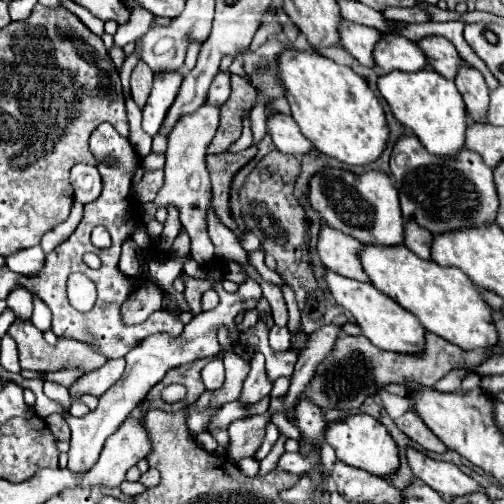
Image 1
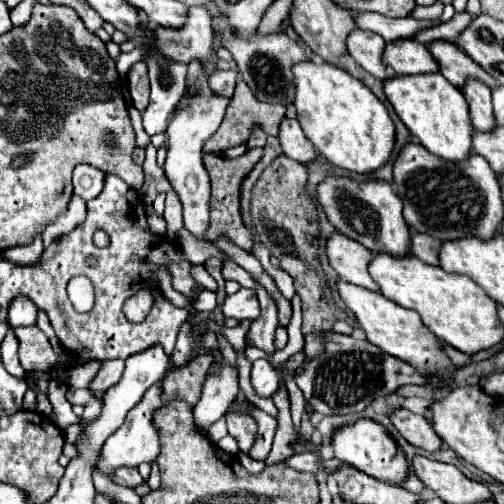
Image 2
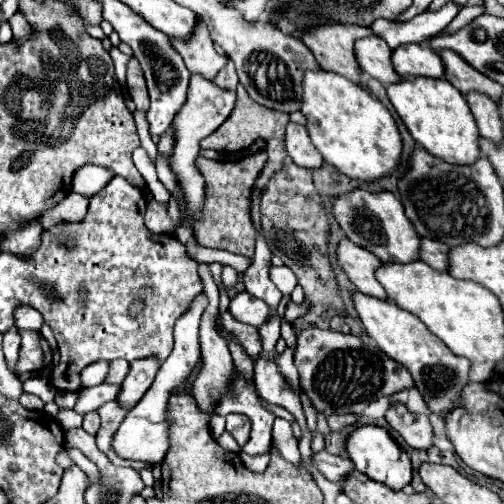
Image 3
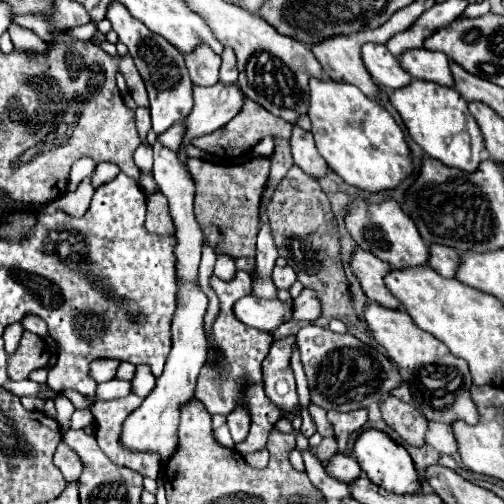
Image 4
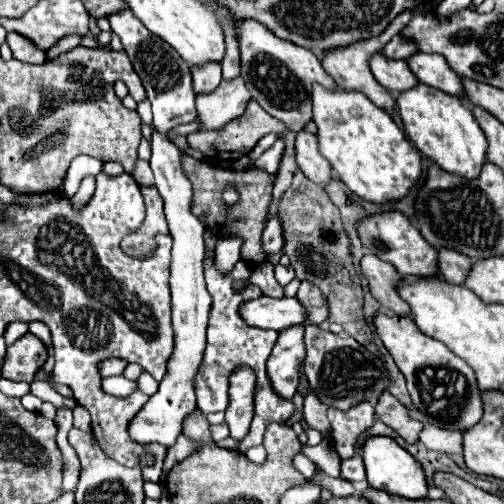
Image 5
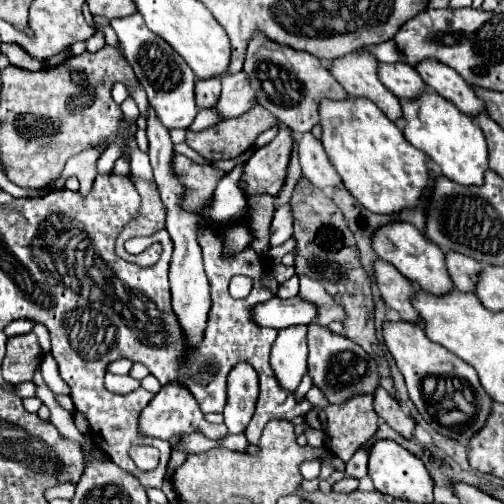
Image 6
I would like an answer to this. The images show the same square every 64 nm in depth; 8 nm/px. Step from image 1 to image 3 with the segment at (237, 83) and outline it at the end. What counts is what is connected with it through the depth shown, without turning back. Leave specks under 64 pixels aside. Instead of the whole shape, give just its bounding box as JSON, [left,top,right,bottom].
[200,84,288,152]

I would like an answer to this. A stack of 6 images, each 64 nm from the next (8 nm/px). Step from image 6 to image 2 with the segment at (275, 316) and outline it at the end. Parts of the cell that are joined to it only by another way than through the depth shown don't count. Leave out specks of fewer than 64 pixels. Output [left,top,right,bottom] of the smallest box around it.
[222,288,260,320]

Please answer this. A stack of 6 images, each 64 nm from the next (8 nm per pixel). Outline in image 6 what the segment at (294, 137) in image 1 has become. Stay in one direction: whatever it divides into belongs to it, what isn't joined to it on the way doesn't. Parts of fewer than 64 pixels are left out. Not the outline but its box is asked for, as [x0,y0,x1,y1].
[298,132,340,188]

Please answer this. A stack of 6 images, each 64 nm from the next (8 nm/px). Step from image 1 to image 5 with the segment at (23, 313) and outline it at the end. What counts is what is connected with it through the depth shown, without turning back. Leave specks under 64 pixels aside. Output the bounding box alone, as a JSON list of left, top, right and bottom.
[28,322,50,346]

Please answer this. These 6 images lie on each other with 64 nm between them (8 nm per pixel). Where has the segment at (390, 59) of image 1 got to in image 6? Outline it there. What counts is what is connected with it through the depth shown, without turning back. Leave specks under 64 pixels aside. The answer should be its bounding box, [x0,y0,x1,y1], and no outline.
[416,60,484,116]

